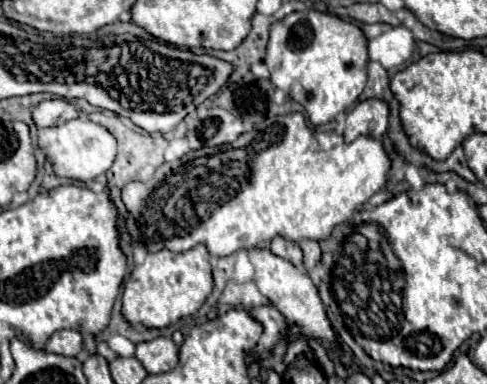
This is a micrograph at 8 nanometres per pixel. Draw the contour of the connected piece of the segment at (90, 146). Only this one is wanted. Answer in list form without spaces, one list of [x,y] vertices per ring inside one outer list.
[[[83,117],[71,119],[59,127],[39,129],[39,145],[43,147],[47,159],[53,163],[59,177],[71,177],[79,181],[89,181],[105,173],[113,165],[117,153],[115,137],[105,127]]]

